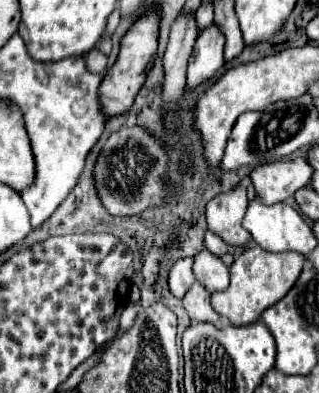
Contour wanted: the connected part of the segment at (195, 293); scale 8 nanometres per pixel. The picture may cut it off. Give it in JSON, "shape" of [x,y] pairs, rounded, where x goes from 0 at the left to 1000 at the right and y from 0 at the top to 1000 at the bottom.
{"shape":[[[611,720],[586,751],[574,756],[574,781],[592,796],[592,807],[605,817],[636,817],[636,822],[661,822],[674,832],[693,832],[693,807],[674,796],[674,786],[661,781],[661,746],[630,725]]]}

